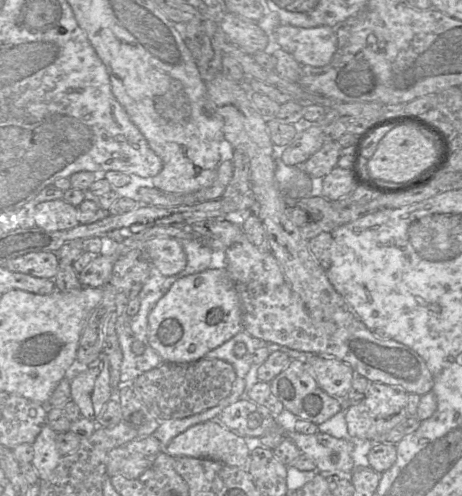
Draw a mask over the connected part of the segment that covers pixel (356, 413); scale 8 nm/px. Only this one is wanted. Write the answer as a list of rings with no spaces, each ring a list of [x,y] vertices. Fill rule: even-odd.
[[[373,382],[365,397],[345,408],[351,440],[373,440],[408,417],[408,393],[401,387]]]

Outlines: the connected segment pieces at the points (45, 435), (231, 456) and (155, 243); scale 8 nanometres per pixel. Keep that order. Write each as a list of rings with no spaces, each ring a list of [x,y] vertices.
[[[45,424],[32,444],[34,457],[31,464],[37,471],[40,480],[47,480],[62,457],[56,444],[56,432]]]
[[[217,420],[188,428],[163,449],[172,457],[208,458],[248,472],[249,444]]]
[[[154,237],[144,243],[152,266],[163,276],[180,273],[186,266],[187,257],[179,240],[171,237]]]

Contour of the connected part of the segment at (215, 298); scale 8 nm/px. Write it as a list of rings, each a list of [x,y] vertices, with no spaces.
[[[209,268],[179,278],[148,315],[148,341],[164,363],[197,362],[242,330],[238,293],[223,268]]]

